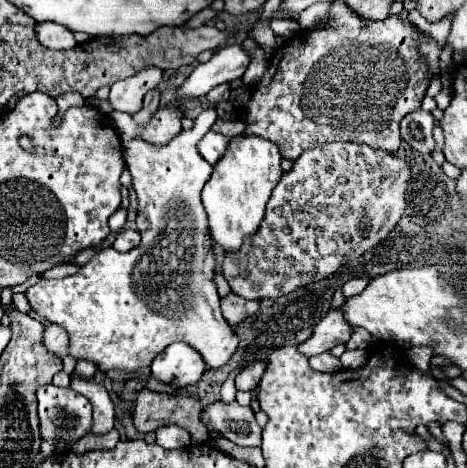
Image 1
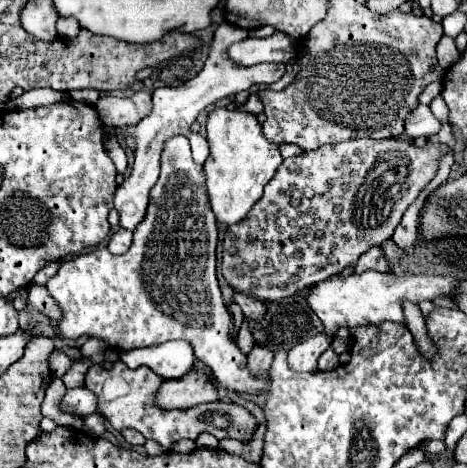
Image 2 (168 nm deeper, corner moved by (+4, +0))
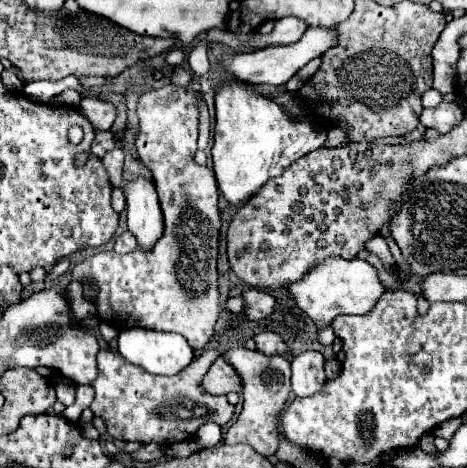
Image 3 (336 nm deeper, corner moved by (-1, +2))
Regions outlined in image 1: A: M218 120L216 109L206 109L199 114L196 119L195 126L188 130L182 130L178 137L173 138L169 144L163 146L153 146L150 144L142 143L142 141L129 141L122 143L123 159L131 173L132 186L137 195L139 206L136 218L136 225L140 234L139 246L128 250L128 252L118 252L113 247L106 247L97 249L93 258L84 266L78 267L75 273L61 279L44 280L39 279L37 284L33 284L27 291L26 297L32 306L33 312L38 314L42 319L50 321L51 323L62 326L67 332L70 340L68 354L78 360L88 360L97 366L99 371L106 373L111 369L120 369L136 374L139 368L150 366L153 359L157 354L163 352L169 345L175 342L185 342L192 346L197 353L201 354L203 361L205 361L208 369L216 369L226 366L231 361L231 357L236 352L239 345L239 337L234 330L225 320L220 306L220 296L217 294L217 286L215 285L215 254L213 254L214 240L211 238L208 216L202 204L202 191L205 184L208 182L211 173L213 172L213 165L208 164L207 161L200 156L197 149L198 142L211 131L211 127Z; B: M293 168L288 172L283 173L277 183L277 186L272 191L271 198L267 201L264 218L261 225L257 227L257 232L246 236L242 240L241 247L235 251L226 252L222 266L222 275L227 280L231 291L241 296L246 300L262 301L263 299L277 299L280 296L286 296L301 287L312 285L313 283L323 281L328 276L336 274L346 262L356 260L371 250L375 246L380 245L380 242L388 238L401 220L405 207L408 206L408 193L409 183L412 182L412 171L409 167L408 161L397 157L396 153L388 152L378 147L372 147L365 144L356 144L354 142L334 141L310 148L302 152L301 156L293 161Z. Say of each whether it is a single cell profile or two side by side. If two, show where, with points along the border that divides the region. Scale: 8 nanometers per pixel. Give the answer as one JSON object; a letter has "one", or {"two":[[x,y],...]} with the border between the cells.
{"A":"one","B":"one"}

